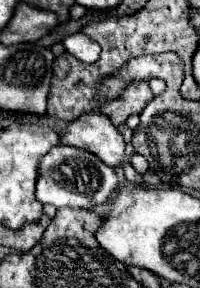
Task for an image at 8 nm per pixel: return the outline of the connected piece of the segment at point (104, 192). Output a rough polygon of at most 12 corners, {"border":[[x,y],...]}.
{"border":[[54,146],[40,158],[36,200],[92,208],[118,188],[92,152]]}

